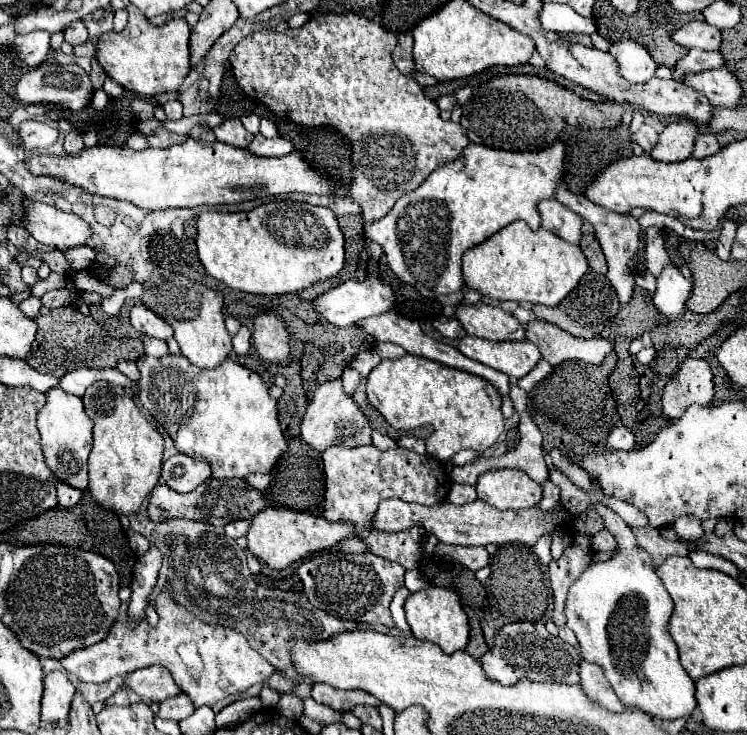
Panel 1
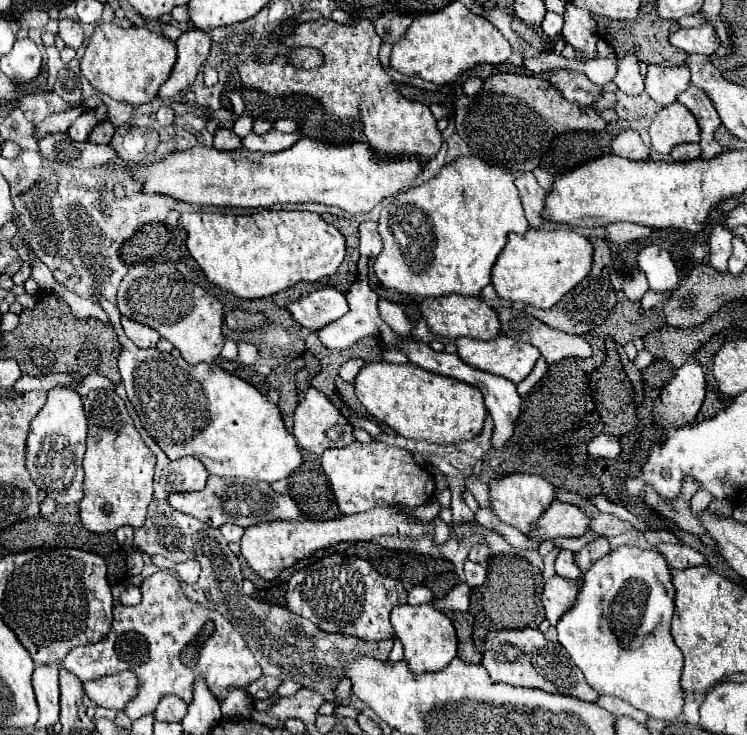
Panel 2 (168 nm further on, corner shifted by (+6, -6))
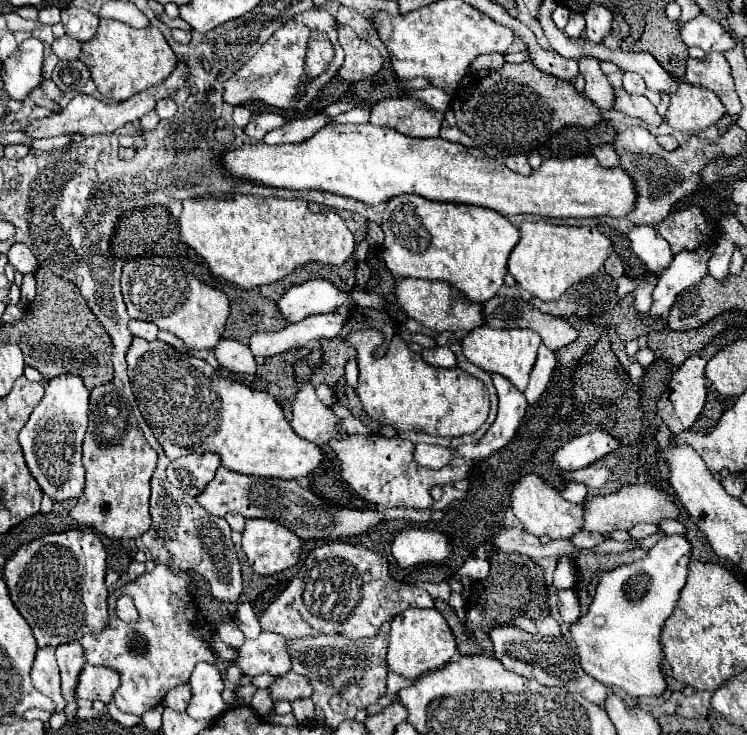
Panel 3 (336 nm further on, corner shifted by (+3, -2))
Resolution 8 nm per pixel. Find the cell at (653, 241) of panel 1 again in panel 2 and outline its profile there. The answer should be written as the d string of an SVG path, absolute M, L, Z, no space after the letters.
M636 274L636 276L626 276L624 278L622 292L624 292L630 300L640 300L646 290L648 290L646 274Z

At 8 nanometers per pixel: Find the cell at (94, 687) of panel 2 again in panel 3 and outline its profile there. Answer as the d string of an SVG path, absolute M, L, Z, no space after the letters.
M85 664L75 686L75 696L79 700L101 700L109 704L117 688L119 688L119 674L101 666Z

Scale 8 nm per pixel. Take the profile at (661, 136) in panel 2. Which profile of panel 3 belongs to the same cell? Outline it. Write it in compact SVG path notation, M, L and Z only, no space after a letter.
M681 82L681 86L671 94L665 122L671 124L671 128L687 134L701 134L723 114L725 106L721 106L721 100L717 98L717 94L713 94L713 90Z

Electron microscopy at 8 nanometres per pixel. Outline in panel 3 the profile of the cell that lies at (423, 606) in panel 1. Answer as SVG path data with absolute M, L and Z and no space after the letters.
M405 610L395 616L389 632L387 646L387 670L395 672L403 678L417 678L425 672L433 672L445 666L457 652L453 634L445 622L445 618L435 610Z

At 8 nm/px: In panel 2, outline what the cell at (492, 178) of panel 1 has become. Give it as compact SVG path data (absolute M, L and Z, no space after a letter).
M462 156L444 164L442 170L422 186L410 188L408 192L400 192L392 198L392 202L382 208L378 220L378 232L384 248L376 258L374 270L382 286L408 294L416 300L446 294L478 296L480 290L490 284L490 270L504 248L504 236L508 232L524 234L528 230L514 178L516 174L490 166L478 156Z

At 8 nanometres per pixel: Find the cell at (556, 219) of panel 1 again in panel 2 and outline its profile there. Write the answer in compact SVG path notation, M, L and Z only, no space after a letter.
M518 172L516 188L520 192L520 200L522 200L524 214L526 214L526 220L530 224L530 228L542 228L542 224L548 222L546 218L542 218L546 192L538 186L532 172Z

